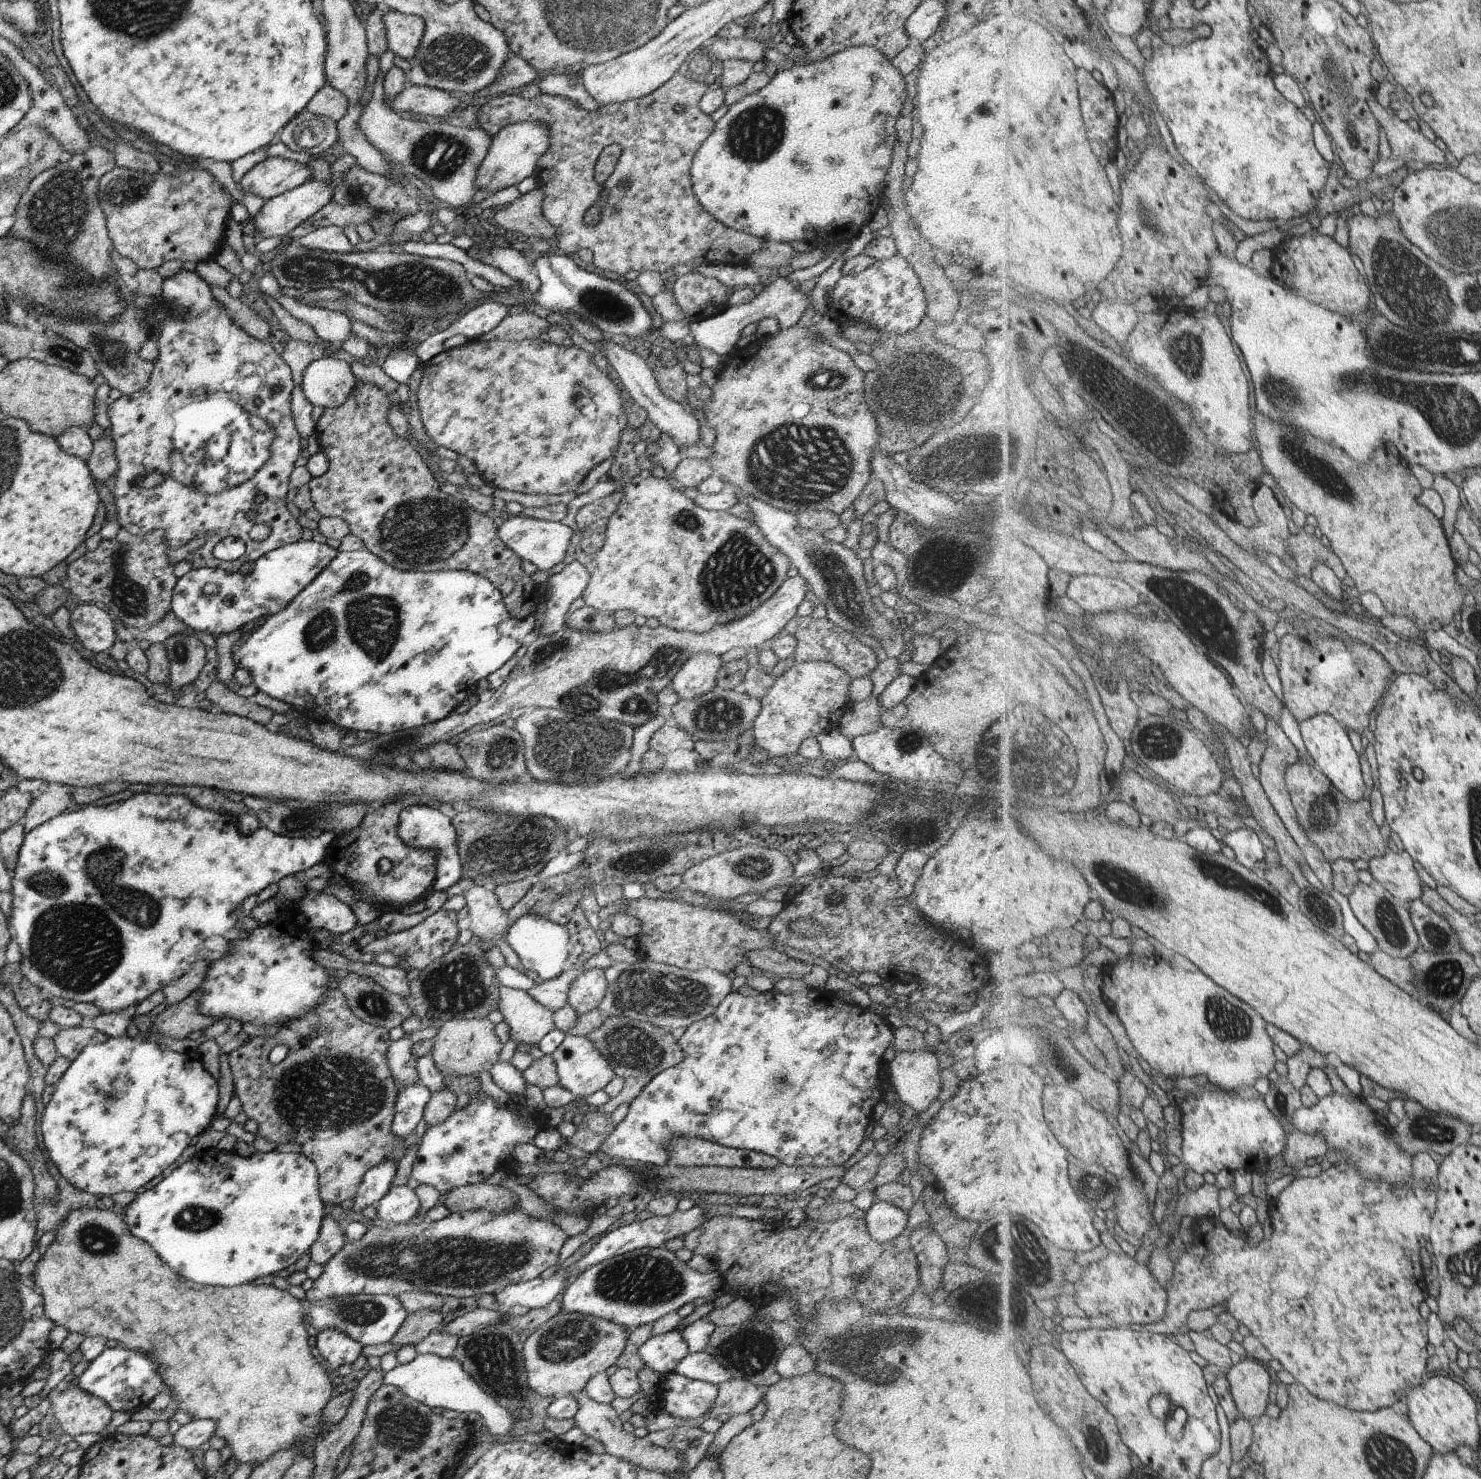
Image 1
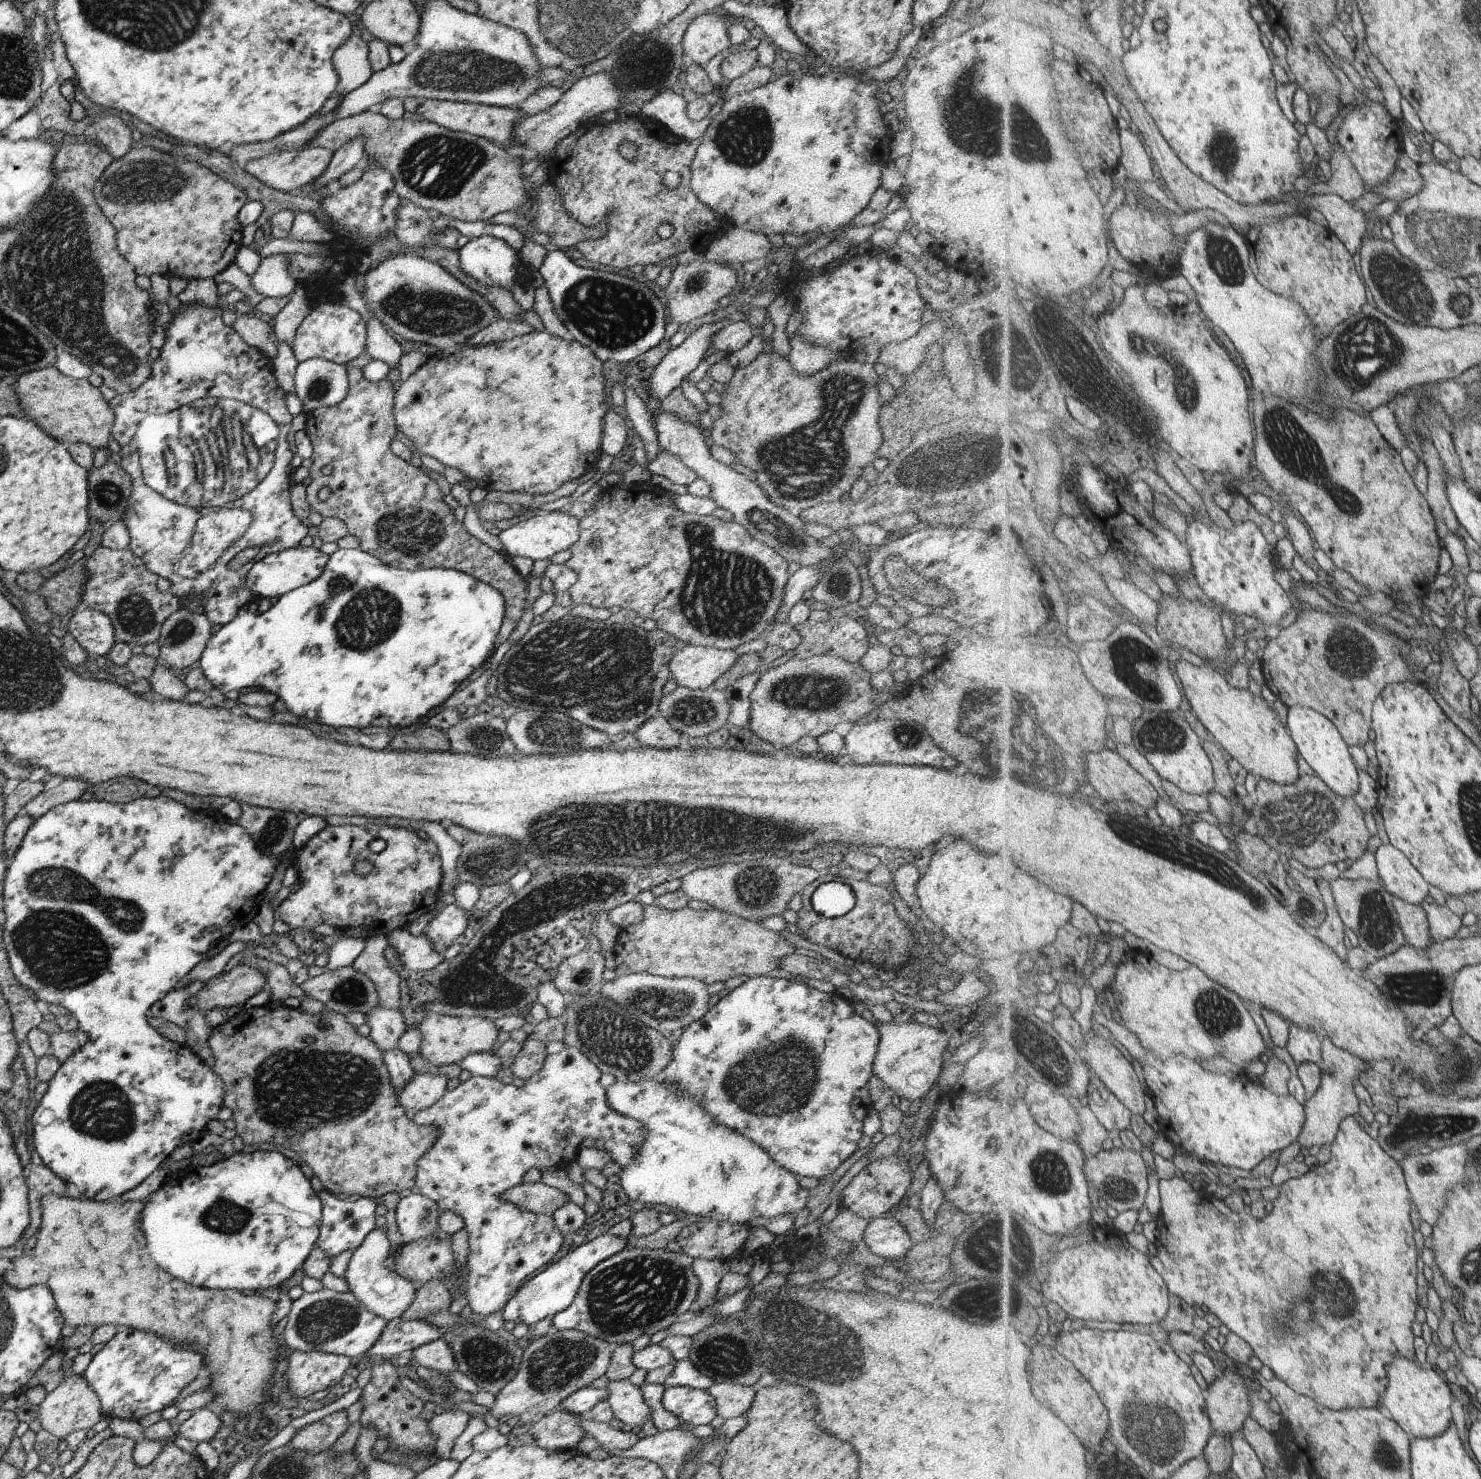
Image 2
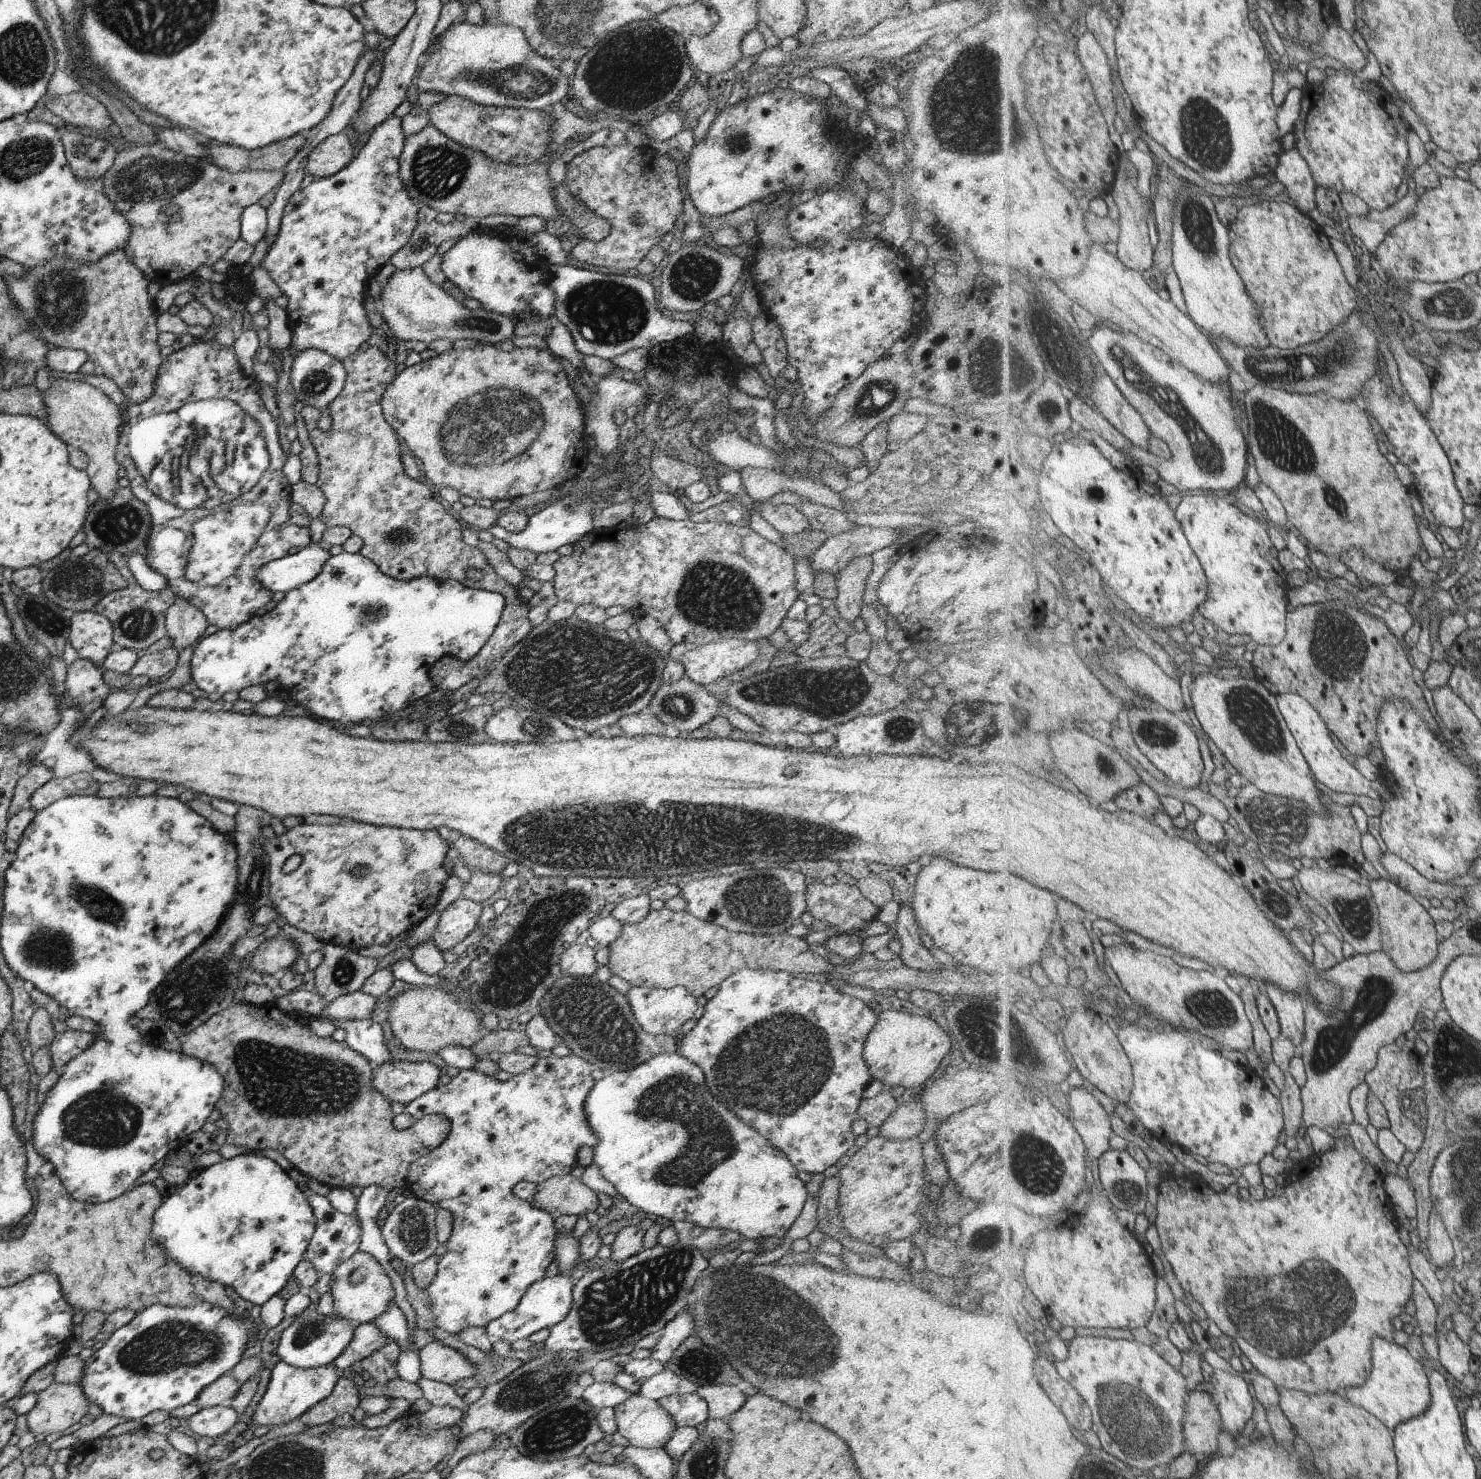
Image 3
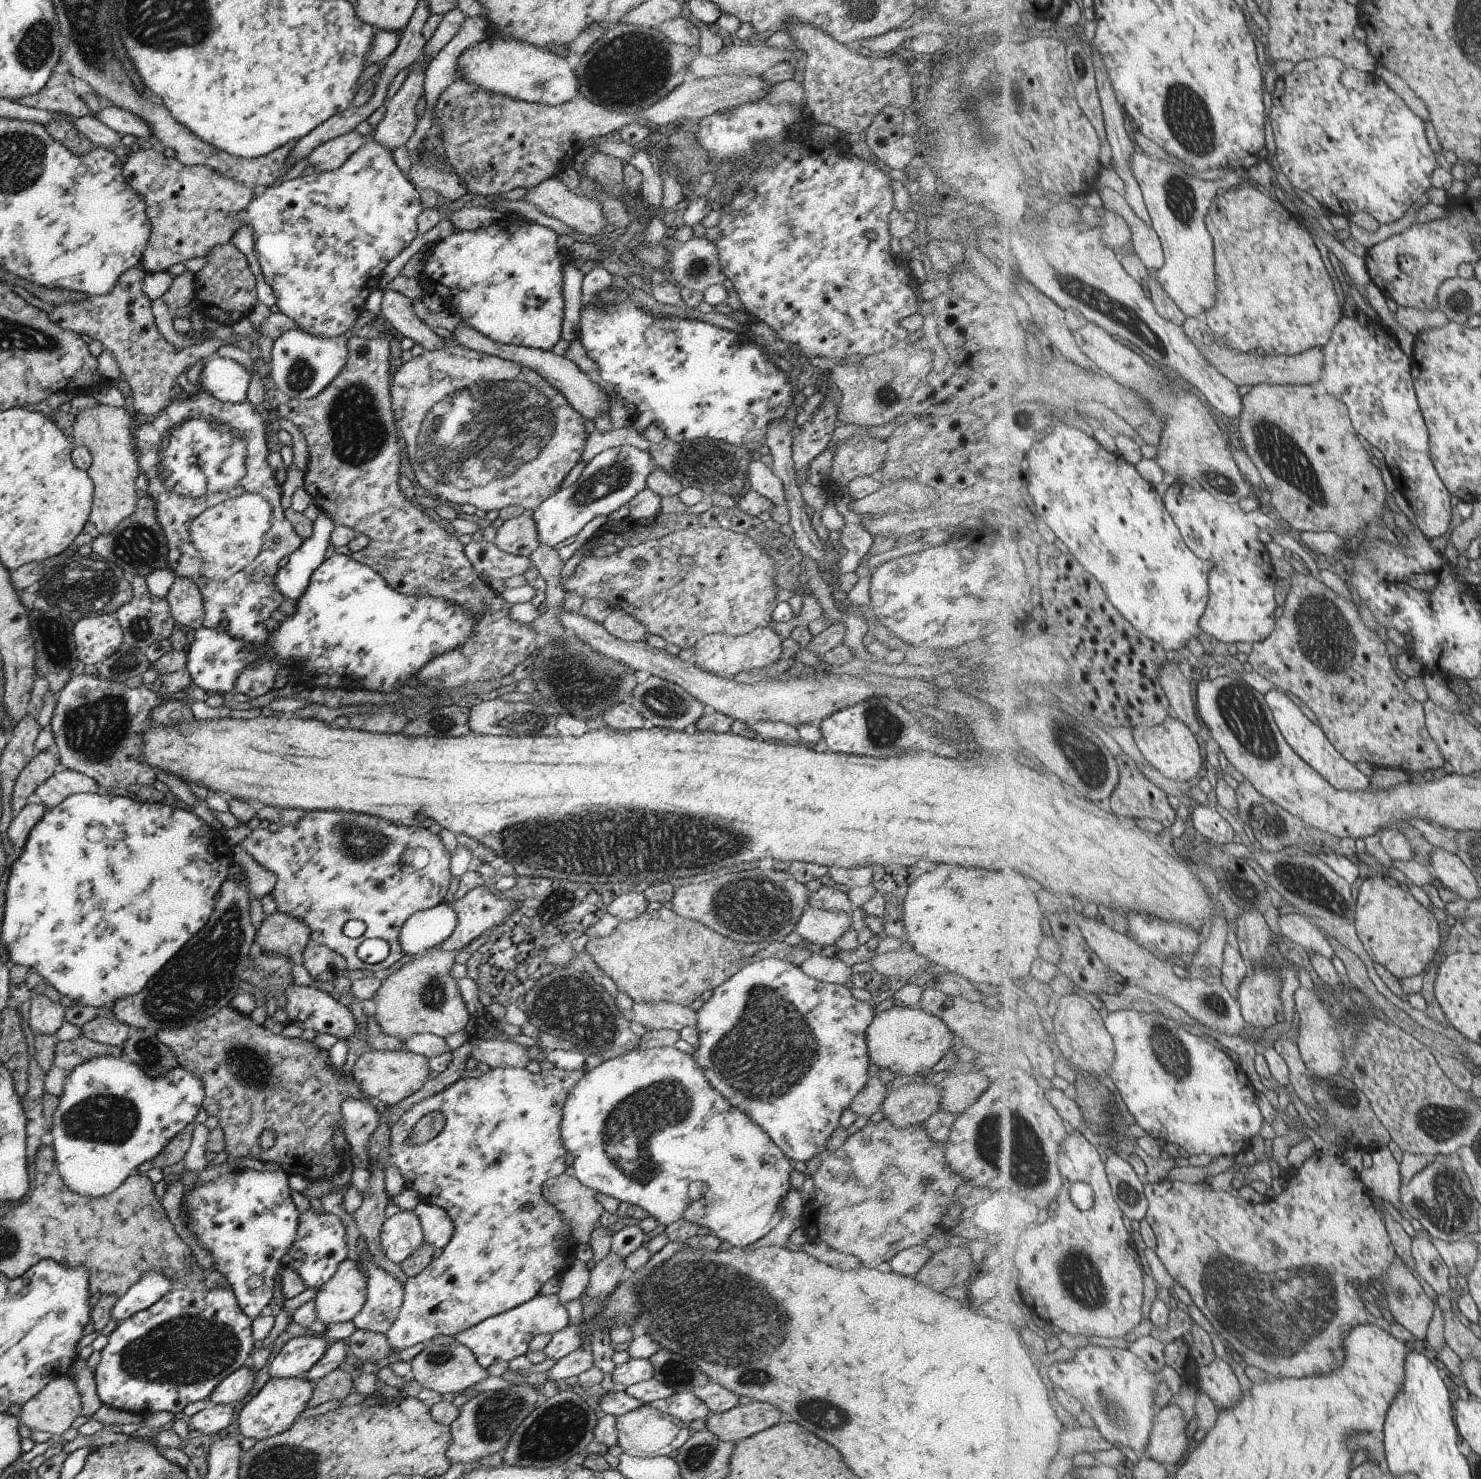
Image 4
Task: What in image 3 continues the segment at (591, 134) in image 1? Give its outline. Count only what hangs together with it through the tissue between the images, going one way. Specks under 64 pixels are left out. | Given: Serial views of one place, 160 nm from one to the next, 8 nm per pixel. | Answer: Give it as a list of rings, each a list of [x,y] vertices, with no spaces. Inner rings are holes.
[[[627,142],[607,148],[595,146],[573,156],[566,164],[566,168],[565,180],[562,182],[566,192],[609,226],[609,232],[601,241],[582,240],[573,243],[570,254],[577,261],[599,268],[635,269],[665,234],[673,233],[677,218],[682,217],[683,197],[678,186],[676,164],[667,153],[659,155],[651,148],[635,148],[633,144]]]

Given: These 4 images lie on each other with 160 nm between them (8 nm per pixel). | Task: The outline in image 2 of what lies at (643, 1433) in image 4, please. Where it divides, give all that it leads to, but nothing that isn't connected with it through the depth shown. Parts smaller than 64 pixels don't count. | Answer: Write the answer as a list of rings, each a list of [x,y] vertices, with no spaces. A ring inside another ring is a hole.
[[[628,1379],[609,1382],[606,1390],[612,1417],[619,1422],[640,1430],[645,1421],[651,1419],[651,1410],[643,1401],[639,1387]]]

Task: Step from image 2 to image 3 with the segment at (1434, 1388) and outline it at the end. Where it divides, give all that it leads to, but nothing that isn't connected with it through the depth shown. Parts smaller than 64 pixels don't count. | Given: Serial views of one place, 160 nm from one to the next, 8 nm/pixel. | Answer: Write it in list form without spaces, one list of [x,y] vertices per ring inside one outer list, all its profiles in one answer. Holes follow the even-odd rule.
[[[1375,1338],[1377,1342],[1373,1344],[1373,1370],[1363,1386],[1351,1386],[1345,1392],[1345,1400],[1351,1400],[1353,1404],[1365,1408],[1373,1416],[1379,1418],[1389,1430],[1395,1431],[1399,1424],[1404,1424],[1411,1418],[1417,1418],[1425,1414],[1431,1406],[1431,1384],[1429,1376],[1423,1364],[1416,1360],[1407,1350],[1399,1344],[1387,1338]]]

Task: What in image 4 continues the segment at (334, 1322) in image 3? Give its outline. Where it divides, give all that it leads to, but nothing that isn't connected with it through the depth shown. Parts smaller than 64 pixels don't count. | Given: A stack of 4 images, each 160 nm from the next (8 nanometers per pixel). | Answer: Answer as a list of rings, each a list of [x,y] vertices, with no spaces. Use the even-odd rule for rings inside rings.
[[[302,1335],[288,1339],[268,1364],[270,1378],[303,1376],[324,1355],[329,1343],[321,1335]]]

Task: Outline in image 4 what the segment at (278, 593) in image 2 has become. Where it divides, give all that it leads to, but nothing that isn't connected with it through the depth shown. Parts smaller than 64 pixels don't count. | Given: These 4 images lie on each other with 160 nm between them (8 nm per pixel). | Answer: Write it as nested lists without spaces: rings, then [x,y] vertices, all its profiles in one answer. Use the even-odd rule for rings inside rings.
[[[319,513],[312,522],[311,536],[308,536],[287,558],[287,563],[279,567],[274,574],[273,584],[275,588],[285,597],[297,600],[302,592],[305,592],[311,573],[324,561],[325,550],[330,544],[330,534],[335,528],[330,518],[325,513]]]

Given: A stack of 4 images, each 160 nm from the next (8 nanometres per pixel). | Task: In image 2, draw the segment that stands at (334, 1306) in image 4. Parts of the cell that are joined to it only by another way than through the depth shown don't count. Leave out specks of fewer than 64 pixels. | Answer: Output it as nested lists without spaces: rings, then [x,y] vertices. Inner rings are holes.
[[[374,1227],[373,1230],[363,1238],[361,1244],[353,1250],[343,1276],[341,1276],[347,1284],[346,1292],[351,1292],[351,1294],[357,1298],[357,1302],[363,1304],[363,1308],[365,1308],[367,1312],[371,1312],[371,1314],[375,1314],[375,1316],[379,1316],[379,1318],[383,1318],[385,1321],[394,1320],[402,1315],[402,1313],[412,1304],[416,1290],[411,1286],[412,1282],[407,1280],[407,1278],[403,1279],[399,1274],[391,1272],[388,1268],[386,1264],[388,1260],[388,1252],[389,1240],[387,1240],[387,1232],[385,1232],[385,1228]]]

